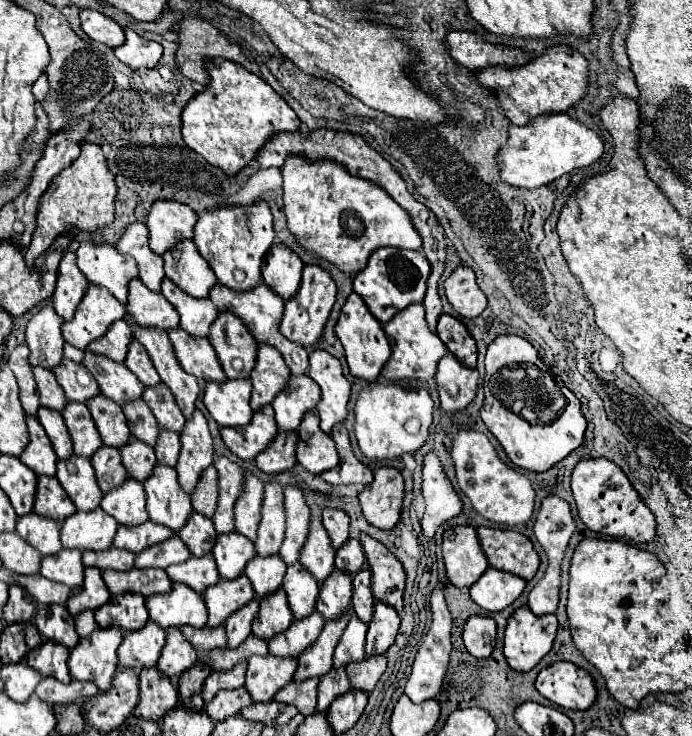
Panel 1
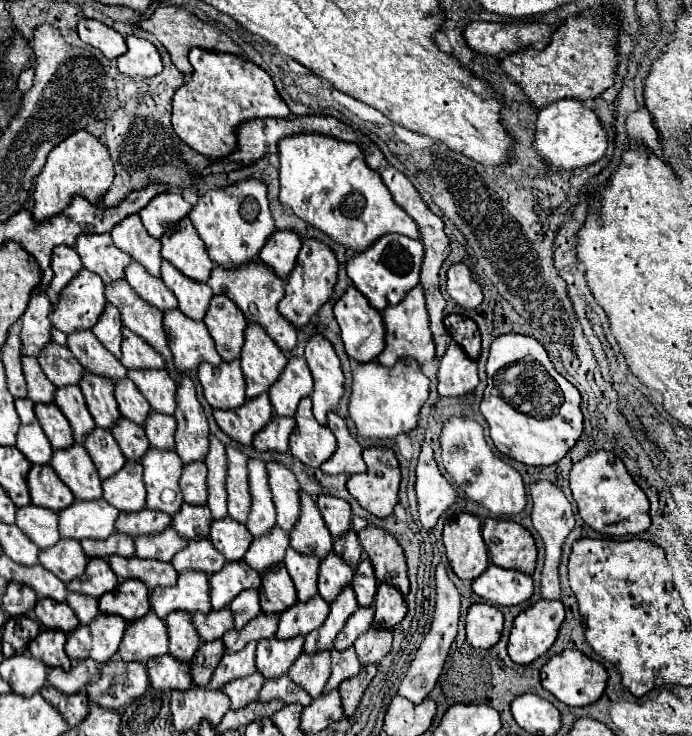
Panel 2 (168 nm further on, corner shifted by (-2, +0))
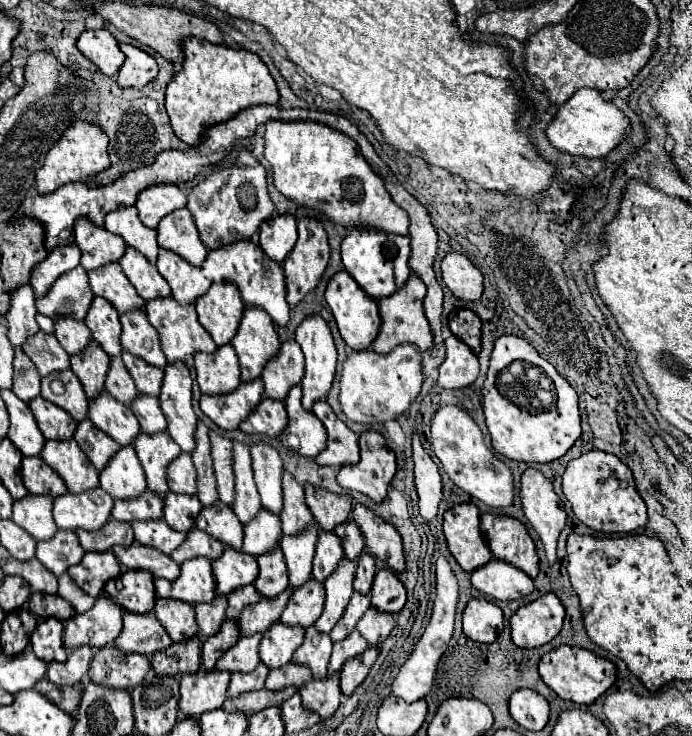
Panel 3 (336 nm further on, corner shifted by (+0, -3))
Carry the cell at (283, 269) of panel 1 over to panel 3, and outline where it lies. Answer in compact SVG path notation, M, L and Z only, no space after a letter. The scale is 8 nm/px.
M278 213L260 225L260 247L274 261L282 261L296 243L296 217Z

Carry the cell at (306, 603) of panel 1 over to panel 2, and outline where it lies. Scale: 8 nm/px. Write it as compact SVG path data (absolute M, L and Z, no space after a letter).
M288 548L284 564L286 564L286 570L298 590L298 600L300 602L312 600L312 596L318 594L316 576L318 576L320 562L316 560L316 556L306 556L306 554L296 552L294 548Z

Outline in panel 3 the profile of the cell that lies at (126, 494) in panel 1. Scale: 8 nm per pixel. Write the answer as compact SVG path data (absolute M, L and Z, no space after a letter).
M120 447L100 471L100 487L114 499L132 499L146 491L144 469L134 447Z

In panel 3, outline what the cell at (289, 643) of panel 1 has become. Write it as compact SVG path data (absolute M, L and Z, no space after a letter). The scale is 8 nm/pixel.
M316 579L306 581L302 587L294 589L280 621L286 625L300 625L300 627L310 627L316 623L324 609L324 585L316 583Z

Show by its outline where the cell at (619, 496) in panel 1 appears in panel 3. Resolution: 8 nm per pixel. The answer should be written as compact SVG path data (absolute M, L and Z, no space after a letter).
M588 451L570 461L562 475L562 489L574 515L594 531L630 533L646 525L646 503L636 491L632 471L612 453Z

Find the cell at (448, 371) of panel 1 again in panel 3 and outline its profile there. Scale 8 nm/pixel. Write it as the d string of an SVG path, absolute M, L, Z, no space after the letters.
M458 337L446 339L446 359L440 365L438 385L444 389L462 389L478 377L478 357Z

